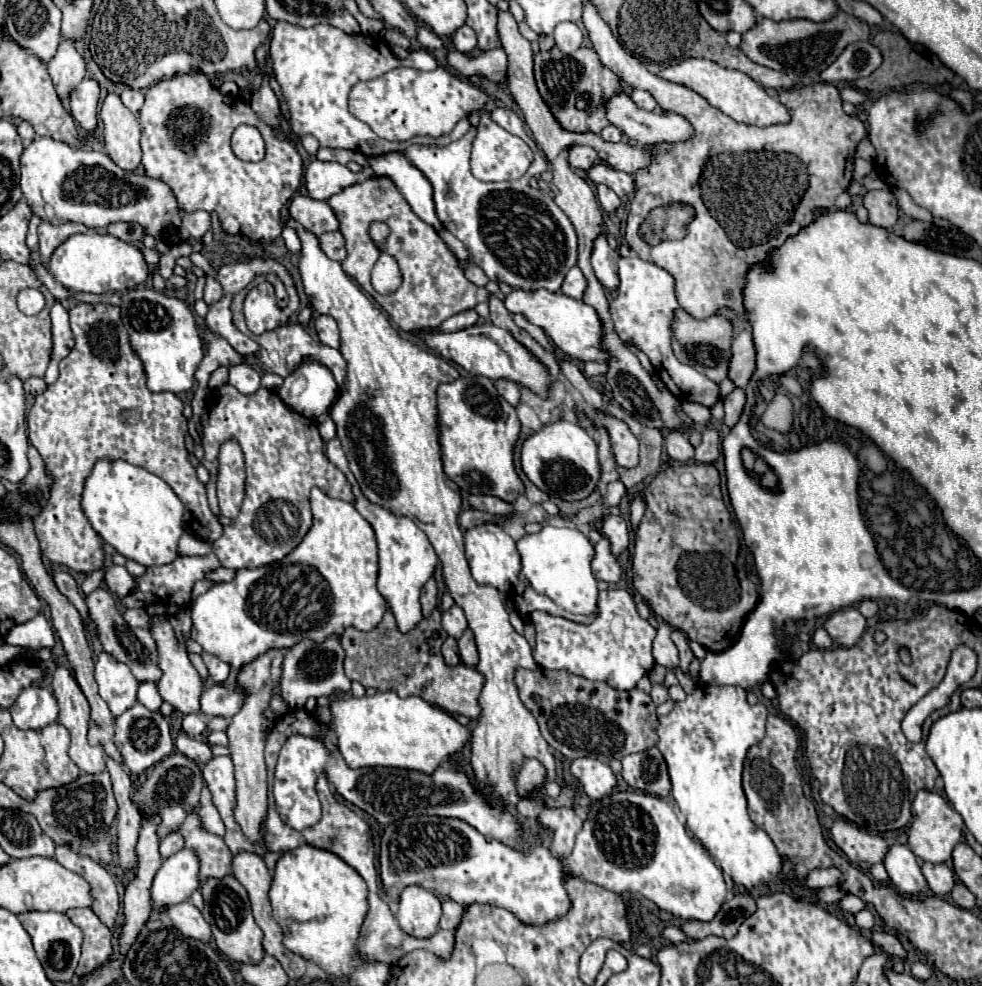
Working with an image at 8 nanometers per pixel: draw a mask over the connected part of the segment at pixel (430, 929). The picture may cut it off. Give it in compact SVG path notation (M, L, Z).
M408 886L402 892L396 918L406 934L416 938L430 938L438 930L440 916L442 908L434 892L422 886Z

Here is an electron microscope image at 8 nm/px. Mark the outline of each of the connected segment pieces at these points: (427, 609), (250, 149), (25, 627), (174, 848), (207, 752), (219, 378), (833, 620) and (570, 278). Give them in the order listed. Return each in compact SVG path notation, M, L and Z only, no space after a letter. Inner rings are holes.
M430 578L424 588L422 588L422 594L420 594L420 604L422 604L422 614L426 618L426 614L432 614L432 610L438 606L438 588L436 588L436 582L434 578Z
M238 126L232 134L232 150L240 160L258 162L264 158L264 140L252 126Z
M38 614L36 618L14 626L4 640L8 644L18 644L18 646L28 646L28 648L52 648L54 646L54 632L44 618L44 614Z
M172 832L160 842L160 856L162 856L162 860L166 860L170 854L176 854L182 848L184 848L184 838L180 834Z
M180 734L176 738L176 748L178 748L178 752L182 752L184 756L188 756L190 760L194 760L200 766L204 766L206 762L210 762L210 758L214 758L210 744L202 738L190 738L186 734Z
M220 366L218 370L214 370L212 374L210 374L210 380L208 380L208 388L218 388L218 386L222 386L222 384L226 384L228 382L228 368L226 366Z
M852 606L830 614L824 622L824 630L836 646L854 646L866 630L866 618Z
M574 266L566 278L564 278L564 284L562 284L562 294L574 298L574 300L582 300L582 294L584 294L584 288L586 288L586 278L582 276L580 268Z

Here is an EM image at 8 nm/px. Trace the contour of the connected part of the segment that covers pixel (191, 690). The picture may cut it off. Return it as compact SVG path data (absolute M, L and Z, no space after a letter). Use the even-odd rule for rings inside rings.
M154 616L152 618L152 636L158 644L158 656L160 656L160 668L162 668L162 678L158 680L158 692L162 696L164 702L172 704L172 708L176 712L182 714L202 714L200 710L200 696L204 692L204 680L200 678L198 670L192 666L192 662L188 660L186 650L178 644L174 630L170 626L170 622L164 616Z

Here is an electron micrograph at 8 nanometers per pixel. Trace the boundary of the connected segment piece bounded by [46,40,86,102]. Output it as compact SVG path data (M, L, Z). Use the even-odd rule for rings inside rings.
M62 40L56 56L46 66L48 66L50 78L54 82L54 88L60 96L60 100L62 102L68 100L70 90L74 90L74 86L78 86L78 82L82 82L84 72L86 72L86 64L84 64L82 56L76 52L76 48L70 40Z

